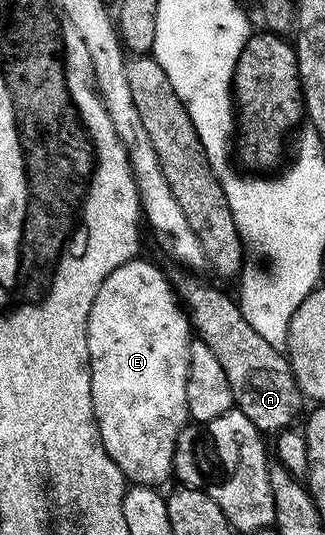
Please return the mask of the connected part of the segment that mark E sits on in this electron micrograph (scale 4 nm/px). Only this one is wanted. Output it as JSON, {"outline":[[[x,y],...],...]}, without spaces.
{"outline":[[[139,257],[130,263],[125,263],[106,278],[104,285],[100,285],[100,293],[96,293],[96,301],[92,301],[92,313],[88,317],[88,353],[90,354],[90,380],[92,381],[92,405],[94,416],[98,422],[98,432],[102,438],[104,449],[108,457],[112,457],[115,465],[122,470],[127,480],[135,484],[157,488],[160,484],[171,478],[174,470],[174,446],[178,434],[187,426],[186,413],[186,386],[188,385],[188,365],[190,364],[190,345],[192,342],[192,328],[187,312],[184,310],[175,288],[166,280],[166,275],[158,267],[145,263],[145,258]]]}

